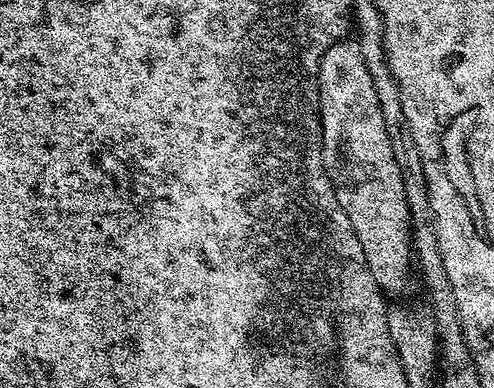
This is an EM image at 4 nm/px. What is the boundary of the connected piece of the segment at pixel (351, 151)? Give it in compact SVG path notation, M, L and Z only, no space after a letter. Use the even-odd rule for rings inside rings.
M344 40L334 42L321 56L321 68L319 69L319 119L323 129L323 163L325 172L335 189L337 204L349 216L349 224L353 224L353 232L357 232L357 240L361 240L361 248L365 252L365 260L369 272L373 272L373 280L384 292L399 290L407 282L407 277L413 270L413 245L411 233L411 221L409 220L409 204L405 200L405 184L401 184L401 168L397 168L397 159L393 156L393 148L389 144L389 135L385 132L385 120L381 116L381 104L377 104L377 88L373 88L373 76L369 76L369 68L365 68L365 59L361 56L361 48L358 41Z

